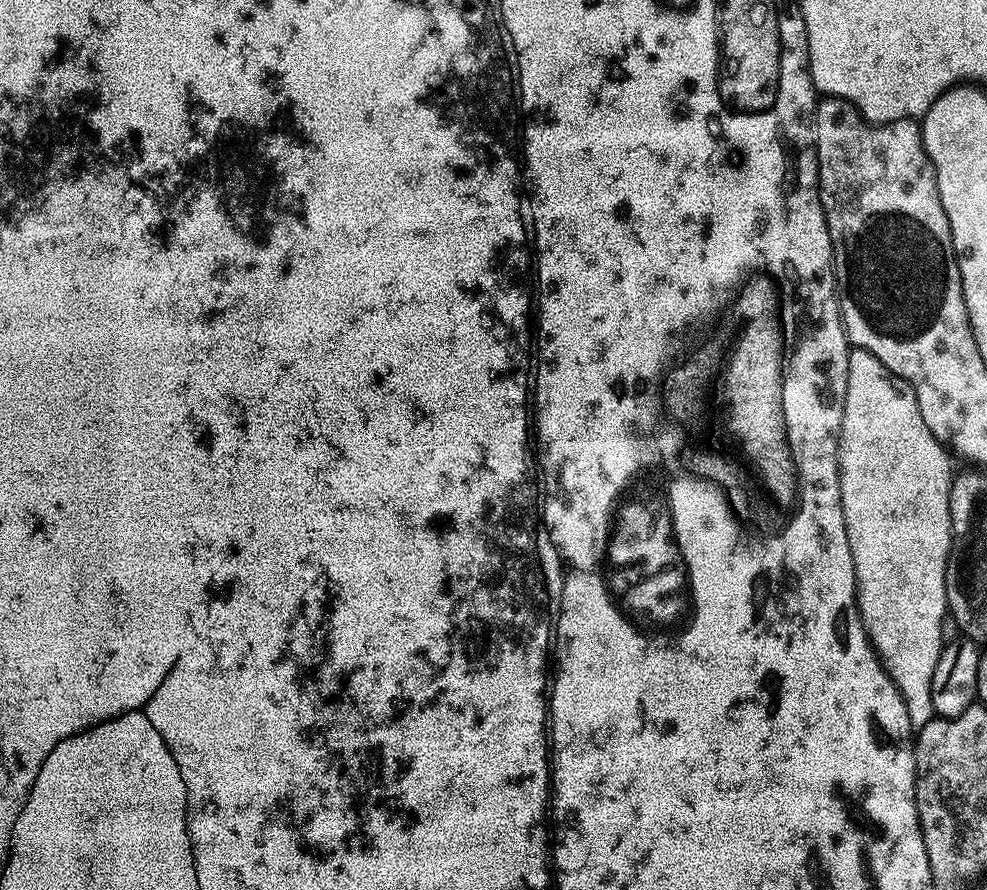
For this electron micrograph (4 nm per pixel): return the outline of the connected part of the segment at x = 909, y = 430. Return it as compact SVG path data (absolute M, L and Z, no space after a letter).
M852 348L848 353L848 377L846 378L846 398L844 399L844 413L840 422L840 506L844 515L846 538L850 544L850 554L853 558L856 571L856 606L858 619L864 624L869 641L876 650L881 664L888 672L888 677L902 694L906 702L906 710L910 714L913 729L919 730L926 726L926 722L934 719L934 702L932 701L932 683L934 670L938 666L938 658L942 647L942 618L948 612L948 599L946 598L946 574L948 573L948 557L952 551L952 523L950 522L950 486L954 475L952 468L953 457L949 449L940 443L938 438L926 426L922 418L922 410L916 401L914 390L901 377L896 376L874 354L861 348Z

